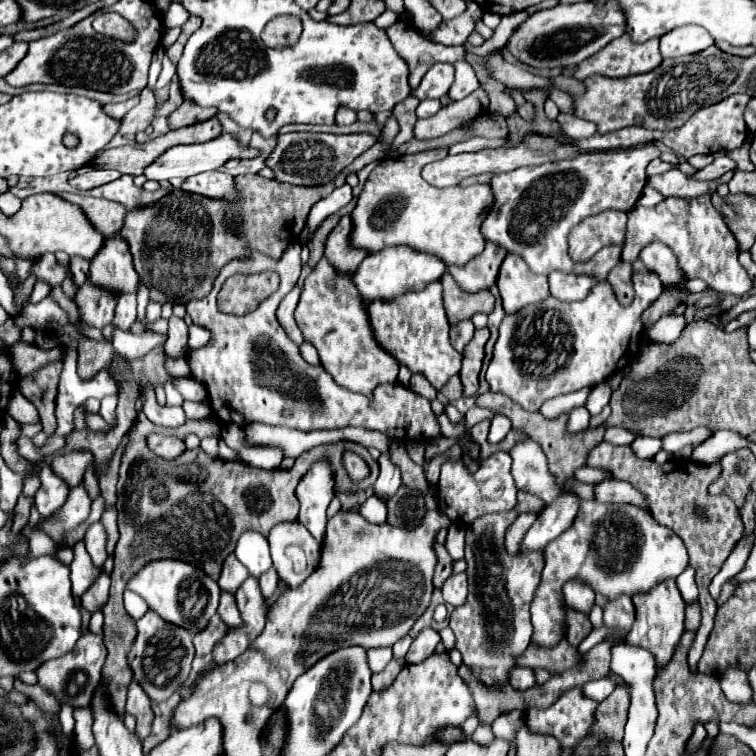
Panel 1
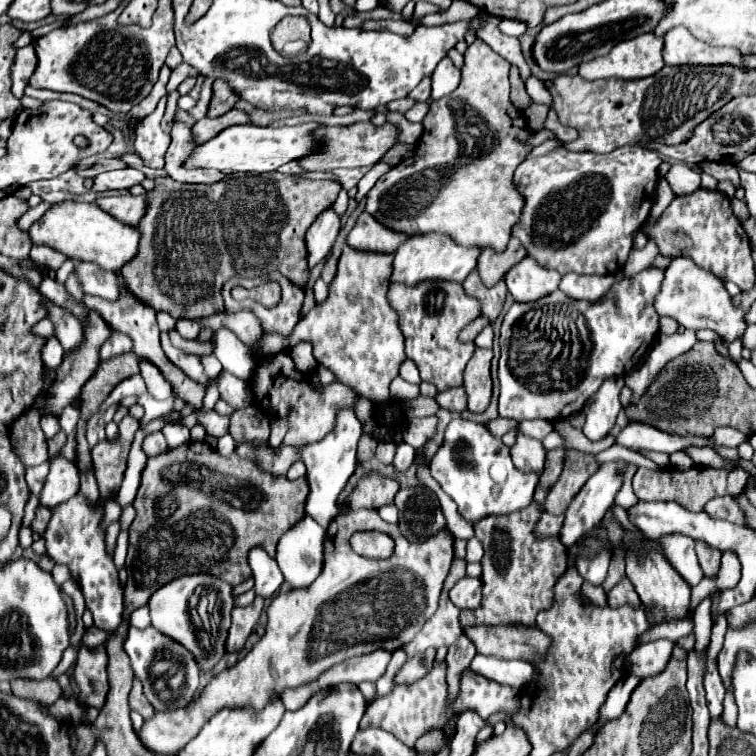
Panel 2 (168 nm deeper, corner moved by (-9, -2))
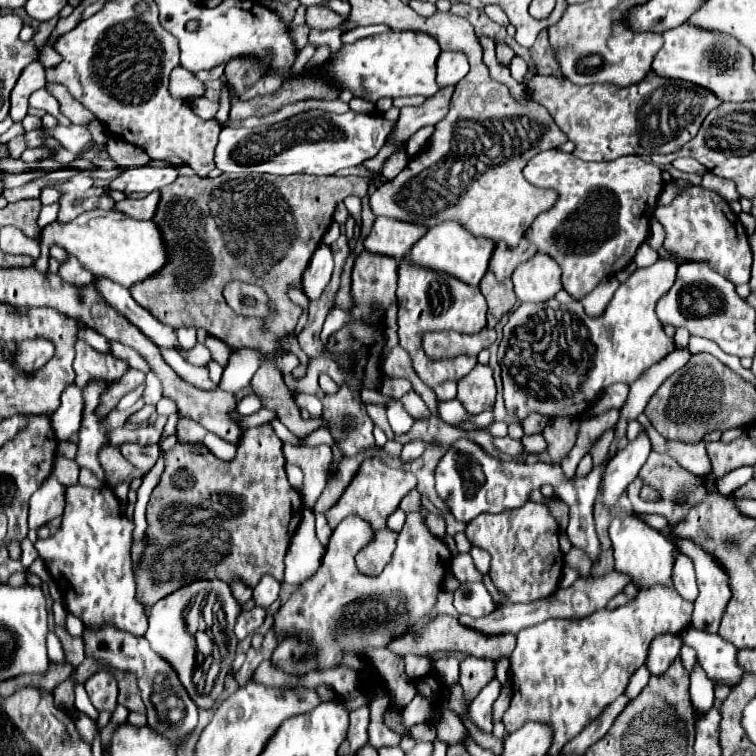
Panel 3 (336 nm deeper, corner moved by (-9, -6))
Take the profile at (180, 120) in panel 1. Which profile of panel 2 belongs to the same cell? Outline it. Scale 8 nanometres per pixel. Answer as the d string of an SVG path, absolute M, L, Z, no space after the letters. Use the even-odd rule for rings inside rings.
M215 81L213 83L213 97L209 103L209 111L207 117L219 117L227 111L231 111L235 107L239 97L233 97L233 93L229 93L229 85L225 85L223 81Z

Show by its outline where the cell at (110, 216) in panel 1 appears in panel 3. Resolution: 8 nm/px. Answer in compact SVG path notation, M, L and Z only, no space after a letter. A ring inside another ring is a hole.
M153 191L143 199L123 199L123 201L115 203L115 209L127 213L133 219L151 219L155 215L159 197L161 197L161 193Z

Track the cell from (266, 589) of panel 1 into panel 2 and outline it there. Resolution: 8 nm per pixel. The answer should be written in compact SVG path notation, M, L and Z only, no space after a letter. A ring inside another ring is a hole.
M255 597L253 605L241 609L241 607L235 607L233 609L233 621L231 621L231 629L229 629L229 635L227 635L227 641L225 641L225 649L227 653L237 653L245 647L253 627L257 625L259 621L259 615L263 611L263 605L265 605L265 599L263 597Z

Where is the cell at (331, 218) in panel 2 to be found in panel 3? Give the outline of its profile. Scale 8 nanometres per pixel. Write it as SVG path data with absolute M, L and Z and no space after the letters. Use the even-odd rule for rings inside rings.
M319 245L317 251L313 253L313 259L303 275L303 281L301 281L301 287L309 301L315 301L321 297L323 289L327 287L327 283L331 279L331 273L333 273L331 249L327 245Z

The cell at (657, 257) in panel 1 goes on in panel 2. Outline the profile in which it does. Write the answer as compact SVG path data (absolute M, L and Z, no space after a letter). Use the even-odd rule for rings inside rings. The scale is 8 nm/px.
M671 257L671 263L665 269L661 293L655 301L655 309L659 315L669 315L687 329L713 329L725 341L741 337L747 327L743 321L743 311L733 307L731 295L725 291L723 281L713 273L699 269L693 261L689 261L689 257Z

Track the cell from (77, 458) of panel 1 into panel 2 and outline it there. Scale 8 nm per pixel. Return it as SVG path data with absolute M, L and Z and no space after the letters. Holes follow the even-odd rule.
M55 455L49 459L49 463L51 463L51 473L39 495L39 503L45 507L55 507L77 495L81 479L79 479L79 469L69 459Z

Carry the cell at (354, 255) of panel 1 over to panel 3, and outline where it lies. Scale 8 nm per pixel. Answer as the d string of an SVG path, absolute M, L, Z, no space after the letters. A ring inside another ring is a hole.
M377 217L371 235L365 239L365 249L377 255L389 255L401 261L409 249L427 233L427 227Z

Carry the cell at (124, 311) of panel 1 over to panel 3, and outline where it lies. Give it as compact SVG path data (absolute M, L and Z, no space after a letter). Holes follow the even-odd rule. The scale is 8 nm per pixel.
M79 339L79 351L75 357L75 373L77 373L77 387L83 389L89 381L103 381L107 385L117 383L129 365L113 355L105 355L95 351L87 341Z

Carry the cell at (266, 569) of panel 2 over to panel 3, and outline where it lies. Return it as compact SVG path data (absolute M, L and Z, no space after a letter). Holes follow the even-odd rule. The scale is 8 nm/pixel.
M263 577L263 579L259 581L259 585L253 589L253 599L255 599L255 603L267 609L267 607L277 599L277 595L279 595L279 585L281 585L281 583L275 581L273 577Z

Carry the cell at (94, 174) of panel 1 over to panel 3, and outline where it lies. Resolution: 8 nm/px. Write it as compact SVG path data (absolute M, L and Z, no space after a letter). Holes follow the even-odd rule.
M141 167L141 169L129 169L115 181L111 181L111 189L117 191L143 191L153 193L177 179L175 167Z

